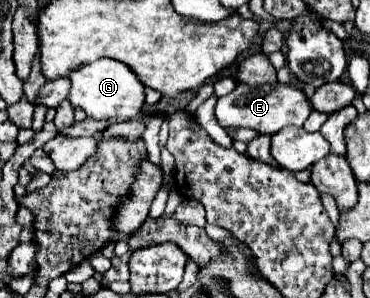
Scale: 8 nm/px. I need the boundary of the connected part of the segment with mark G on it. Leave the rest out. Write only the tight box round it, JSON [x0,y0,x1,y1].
[68,59,144,119]

